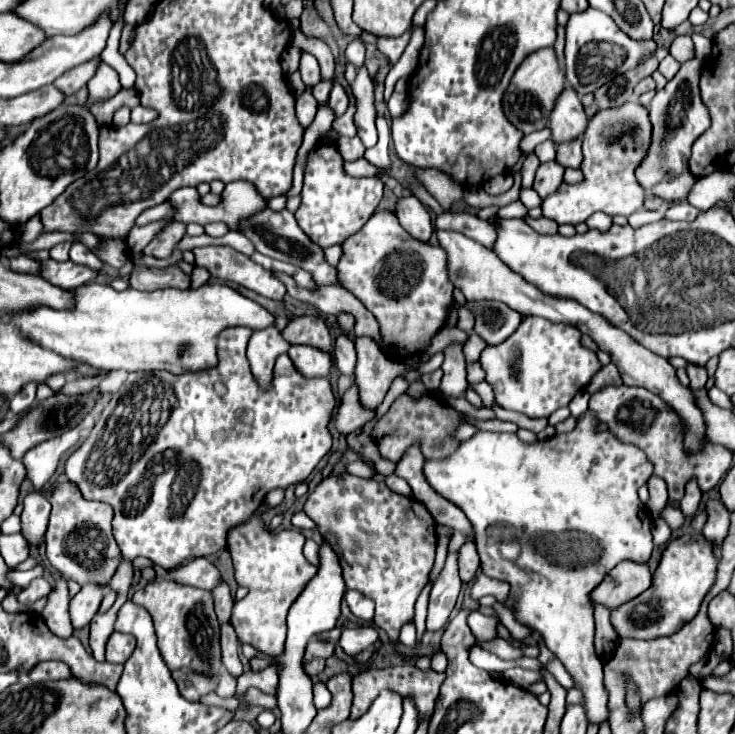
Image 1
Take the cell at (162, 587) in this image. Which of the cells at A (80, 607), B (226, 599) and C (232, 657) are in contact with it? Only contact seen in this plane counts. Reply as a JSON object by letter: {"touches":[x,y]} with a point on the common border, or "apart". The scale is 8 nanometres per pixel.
{"A":"apart","B":{"touches":[214,608]},"C":{"touches":[220,646]}}

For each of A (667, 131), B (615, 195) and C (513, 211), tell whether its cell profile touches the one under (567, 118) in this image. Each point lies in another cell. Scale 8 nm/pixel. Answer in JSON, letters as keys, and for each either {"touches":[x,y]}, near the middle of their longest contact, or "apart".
{"A":"apart","B":{"touches":[585,128]},"C":"apart"}

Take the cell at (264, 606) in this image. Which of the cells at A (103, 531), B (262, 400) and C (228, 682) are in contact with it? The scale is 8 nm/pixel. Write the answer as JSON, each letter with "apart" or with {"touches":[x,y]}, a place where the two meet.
{"A":"apart","B":{"touches":[236,526]},"C":"apart"}

